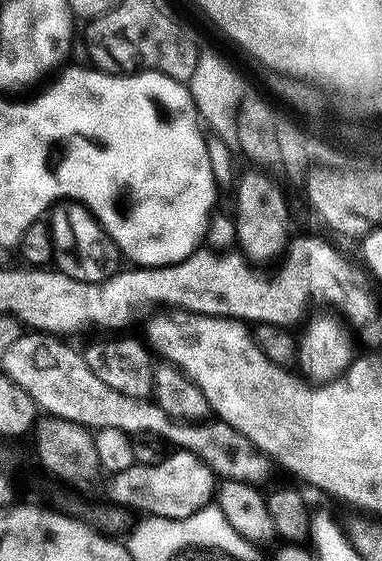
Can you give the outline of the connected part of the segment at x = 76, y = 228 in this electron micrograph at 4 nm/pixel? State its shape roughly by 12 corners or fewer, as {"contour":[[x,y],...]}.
{"contour":[[84,205],[49,217],[57,271],[89,284],[119,271],[120,253]]}

